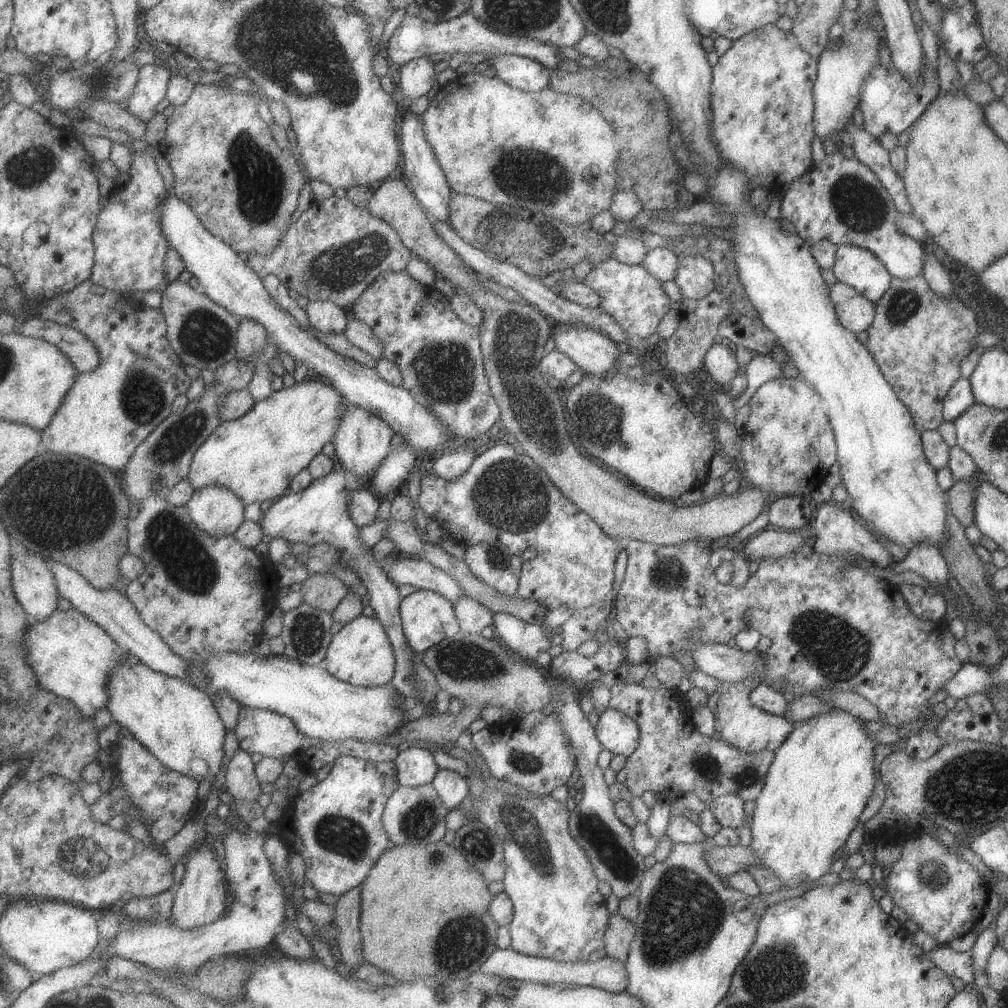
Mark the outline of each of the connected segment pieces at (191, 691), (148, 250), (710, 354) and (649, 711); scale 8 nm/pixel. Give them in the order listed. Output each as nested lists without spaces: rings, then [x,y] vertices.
[[[131,654],[112,674],[107,685],[112,720],[127,727],[169,768],[201,782],[219,774],[228,728],[209,694],[191,681],[155,671]]]
[[[133,150],[132,153],[131,182],[119,187],[115,194],[108,198],[107,206],[103,208],[94,232],[96,263],[91,278],[97,284],[123,293],[129,298],[132,298],[133,288],[144,293],[153,289],[163,293],[169,286],[166,256],[171,249],[161,220],[162,202],[171,192],[155,157],[145,150]]]
[[[713,343],[704,356],[704,373],[707,371],[719,385],[732,382],[742,372],[737,371],[735,355],[721,343]]]
[[[641,683],[614,684],[610,688],[609,706],[625,716],[631,717],[638,723],[641,738],[638,747],[626,758],[623,768],[616,772],[616,780],[623,783],[633,797],[640,797],[645,790],[651,790],[657,798],[664,801],[674,801],[681,795],[694,794],[707,805],[712,798],[725,793],[736,794],[745,800],[755,800],[764,785],[764,778],[774,757],[774,751],[759,751],[756,753],[742,753],[724,740],[713,739],[699,734],[691,722],[683,724],[681,716],[681,702],[685,697],[676,692],[663,689],[648,689]]]

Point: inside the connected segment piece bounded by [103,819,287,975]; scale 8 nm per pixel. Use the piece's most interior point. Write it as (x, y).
(259, 908)

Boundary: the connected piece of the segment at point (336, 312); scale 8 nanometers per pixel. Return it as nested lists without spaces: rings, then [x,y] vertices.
[[[310,301],[306,306],[312,326],[322,333],[344,333],[348,327],[347,312],[333,301]]]

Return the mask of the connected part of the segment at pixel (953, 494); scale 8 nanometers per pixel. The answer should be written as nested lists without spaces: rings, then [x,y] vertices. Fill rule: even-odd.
[[[955,481],[945,492],[945,498],[950,508],[949,512],[965,528],[973,525],[974,516],[972,506],[974,501],[974,481]]]

